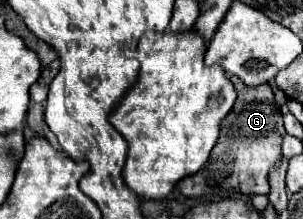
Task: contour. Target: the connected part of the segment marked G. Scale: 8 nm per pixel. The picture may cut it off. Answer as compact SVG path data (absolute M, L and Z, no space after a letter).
M230 77L230 81L236 87L238 99L220 125L220 137L204 169L176 185L176 189L186 197L204 197L208 193L222 195L228 191L238 191L248 199L254 195L268 195L270 169L276 163L282 163L282 137L286 131L282 125L282 111L274 101L272 87L268 83L260 87L248 87L238 77Z

